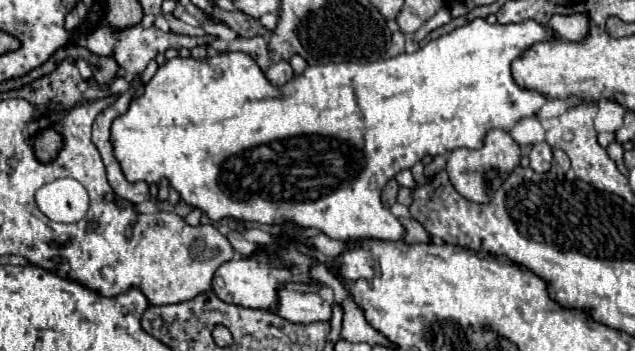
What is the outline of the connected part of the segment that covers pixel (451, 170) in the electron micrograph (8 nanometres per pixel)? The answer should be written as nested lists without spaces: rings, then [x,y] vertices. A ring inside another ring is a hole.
[[[493,128],[487,138],[485,138],[485,146],[479,150],[453,150],[447,158],[447,174],[451,178],[451,184],[455,186],[455,190],[465,196],[471,202],[479,202],[479,204],[487,204],[495,192],[501,188],[503,180],[513,172],[513,168],[519,166],[519,146],[517,142],[511,138],[509,132]]]

